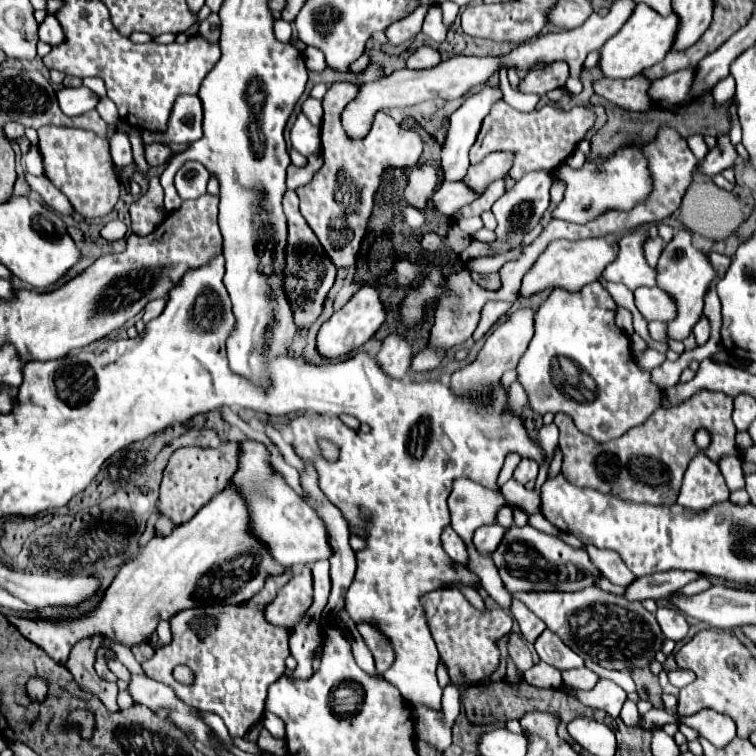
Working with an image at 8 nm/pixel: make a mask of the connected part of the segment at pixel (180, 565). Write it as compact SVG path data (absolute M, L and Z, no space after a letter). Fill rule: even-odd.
M236 485L226 487L190 521L176 525L170 535L154 537L140 553L126 563L108 587L100 607L90 615L74 621L44 621L8 617L20 627L26 639L42 647L56 663L66 663L70 649L82 637L102 633L110 641L126 647L150 641L160 619L170 619L176 611L206 605L246 603L272 575L286 573L268 547L250 531L250 511Z

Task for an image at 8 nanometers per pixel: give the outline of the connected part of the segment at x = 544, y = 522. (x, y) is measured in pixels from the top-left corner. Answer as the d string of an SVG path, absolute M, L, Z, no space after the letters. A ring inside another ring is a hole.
M541 512L530 515L528 524L532 527L551 535L559 535L561 531L553 526Z

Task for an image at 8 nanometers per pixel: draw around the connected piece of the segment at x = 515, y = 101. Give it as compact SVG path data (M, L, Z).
M506 69L499 71L500 89L504 93L504 101L514 107L514 109L520 109L520 111L532 111L536 109L536 105L540 103L540 97L538 95L522 95L518 91L514 91L508 81L508 73Z

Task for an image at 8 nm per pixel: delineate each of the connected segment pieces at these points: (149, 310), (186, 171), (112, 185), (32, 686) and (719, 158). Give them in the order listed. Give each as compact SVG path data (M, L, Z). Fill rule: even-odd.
M156 299L156 301L150 301L148 305L146 305L146 309L144 309L144 323L148 323L148 321L152 321L152 319L156 319L162 311L164 311L164 305L166 305L166 299Z
M186 161L174 177L174 187L182 201L190 201L206 193L208 179L210 179L210 173L202 163Z
M54 125L38 129L38 135L44 175L68 197L72 209L86 219L108 215L120 197L120 179L110 157L110 143L86 129L66 129Z
M34 677L34 679L28 681L28 695L30 695L32 701L42 703L46 699L46 693L48 693L48 685L44 683L44 679Z
M720 137L718 145L714 149L710 149L708 155L702 159L702 163L698 165L698 171L702 175L710 175L712 177L712 175L722 173L728 167L734 167L736 159L738 159L738 153L732 147L730 139L728 137Z

